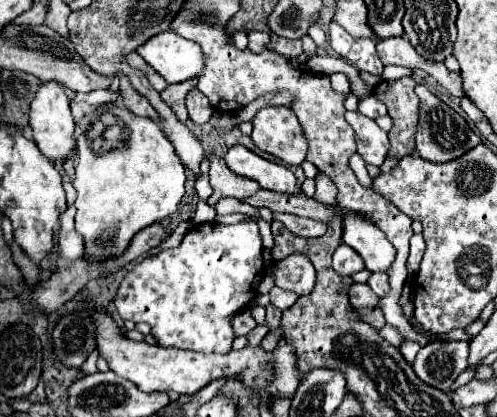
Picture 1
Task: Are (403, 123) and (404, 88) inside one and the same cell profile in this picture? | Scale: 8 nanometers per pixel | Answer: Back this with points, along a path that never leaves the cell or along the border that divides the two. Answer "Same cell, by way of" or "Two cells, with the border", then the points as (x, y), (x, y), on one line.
Same cell, by way of (403, 106)

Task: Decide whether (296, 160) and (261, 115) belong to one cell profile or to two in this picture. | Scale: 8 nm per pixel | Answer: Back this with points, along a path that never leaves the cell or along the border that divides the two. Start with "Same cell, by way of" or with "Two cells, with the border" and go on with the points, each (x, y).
Same cell, by way of (287, 146), (275, 134)

